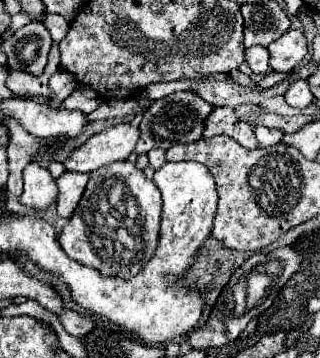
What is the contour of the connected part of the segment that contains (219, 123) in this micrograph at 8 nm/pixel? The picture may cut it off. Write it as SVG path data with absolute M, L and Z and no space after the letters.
M212 107L212 113L206 117L204 123L202 139L214 135L228 135L248 149L258 147L258 141L254 137L254 125L246 117L240 117L232 107Z

